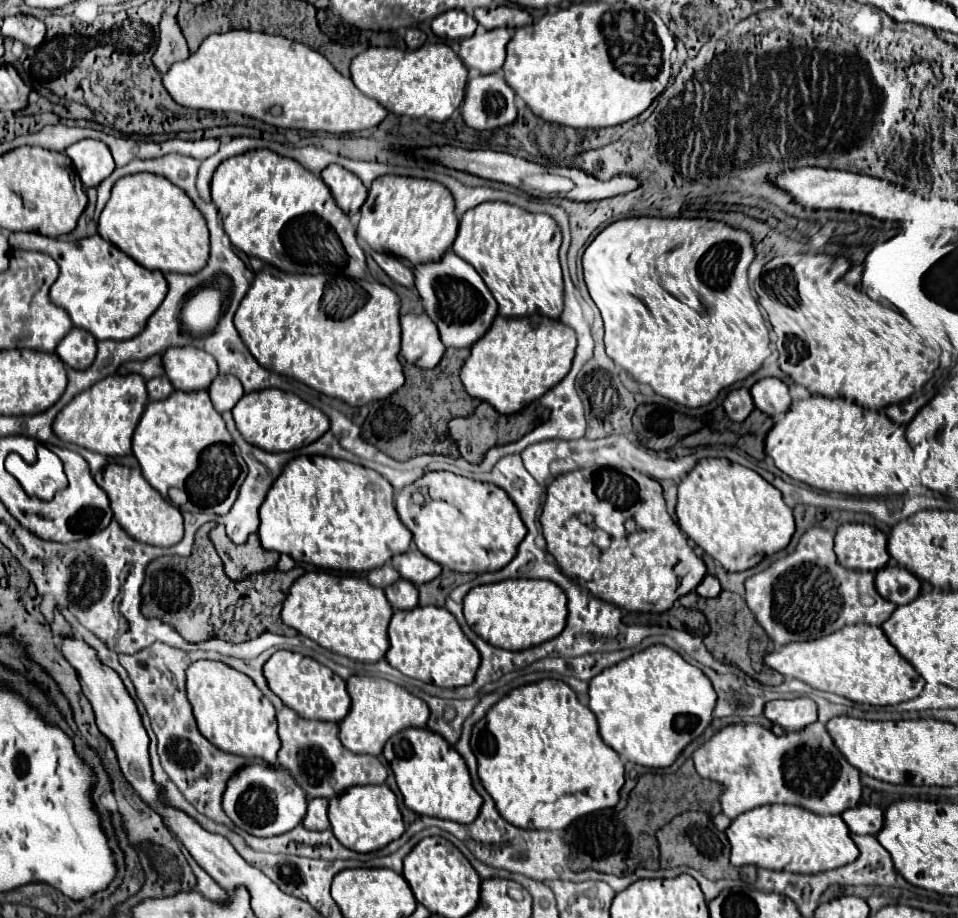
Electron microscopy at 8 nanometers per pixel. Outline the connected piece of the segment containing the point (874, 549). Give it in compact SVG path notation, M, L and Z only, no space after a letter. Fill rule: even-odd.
M846 523L846 525L840 525L838 531L836 531L836 537L834 537L834 553L840 561L842 567L846 569L852 569L852 571L880 571L890 555L886 551L886 535L882 531L878 531L876 527L870 527L870 525L864 525L864 523Z

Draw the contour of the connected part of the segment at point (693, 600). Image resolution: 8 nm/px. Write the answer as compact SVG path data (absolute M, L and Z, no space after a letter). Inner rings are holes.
M690 591L688 595L684 595L680 599L680 603L684 607L698 609L706 615L708 625L710 625L710 635L704 637L704 645L720 663L728 663L728 665L734 665L734 667L742 669L744 673L748 673L752 679L760 681L762 685L780 685L784 681L784 677L778 671L772 671L770 667L764 667L762 659L768 653L770 639L764 633L764 629L756 623L756 619L754 619L752 611L748 609L744 597L740 597L736 593L730 593L730 591L722 591L714 599L704 599L704 597L698 597L696 591Z

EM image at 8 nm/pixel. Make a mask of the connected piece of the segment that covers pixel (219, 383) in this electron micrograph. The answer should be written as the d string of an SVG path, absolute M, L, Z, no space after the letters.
M218 375L212 381L212 385L208 387L208 393L210 393L212 405L218 413L230 411L244 395L242 383L238 379L234 379L234 375Z

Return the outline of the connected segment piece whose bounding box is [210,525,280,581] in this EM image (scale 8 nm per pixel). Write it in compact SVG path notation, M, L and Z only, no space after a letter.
M224 525L212 529L210 539L224 561L226 575L234 581L240 581L252 573L274 569L280 557L276 551L264 551L258 535L250 535L244 545L232 543L224 531Z

